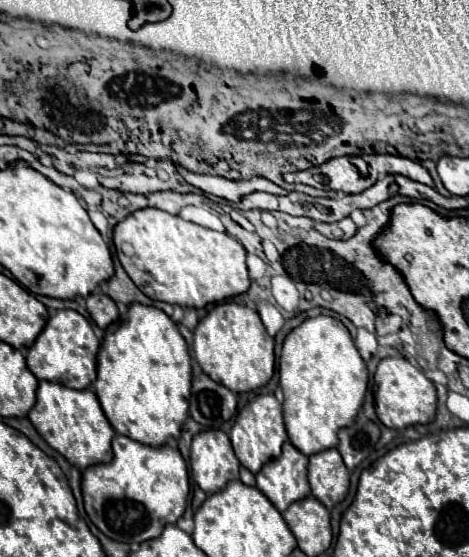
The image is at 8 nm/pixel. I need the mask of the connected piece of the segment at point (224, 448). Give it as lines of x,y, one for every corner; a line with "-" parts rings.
212,429
194,435
190,447
192,479
206,493
222,491
228,481
238,479
240,463
232,451
230,439
224,431

